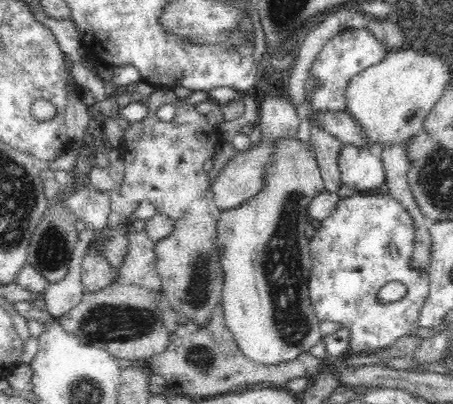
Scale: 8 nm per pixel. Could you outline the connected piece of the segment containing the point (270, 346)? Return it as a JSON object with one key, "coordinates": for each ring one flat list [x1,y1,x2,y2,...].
{"coordinates":[[283,138,277,142,273,160,265,168,263,190,249,202,243,202,233,210,221,211,217,218,216,238,222,250,221,267,224,271,221,303,224,318,238,347,253,362,278,365,292,361,322,338,320,321,313,311,308,292,313,260,305,226,311,220,307,213,310,202,325,190,312,142]]}

